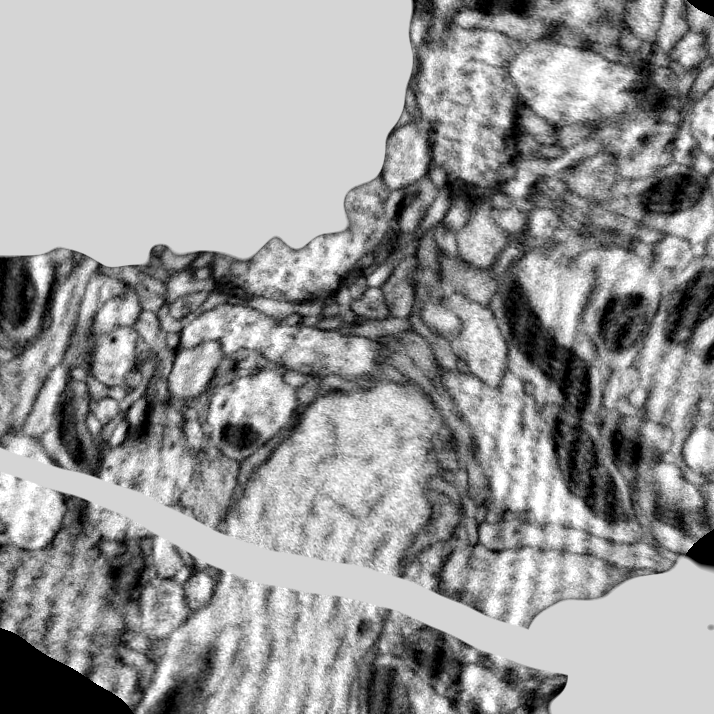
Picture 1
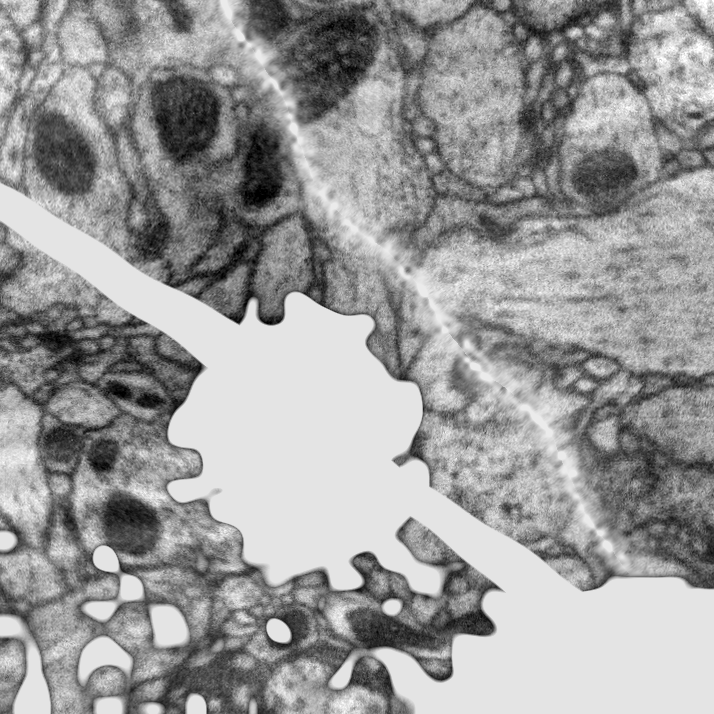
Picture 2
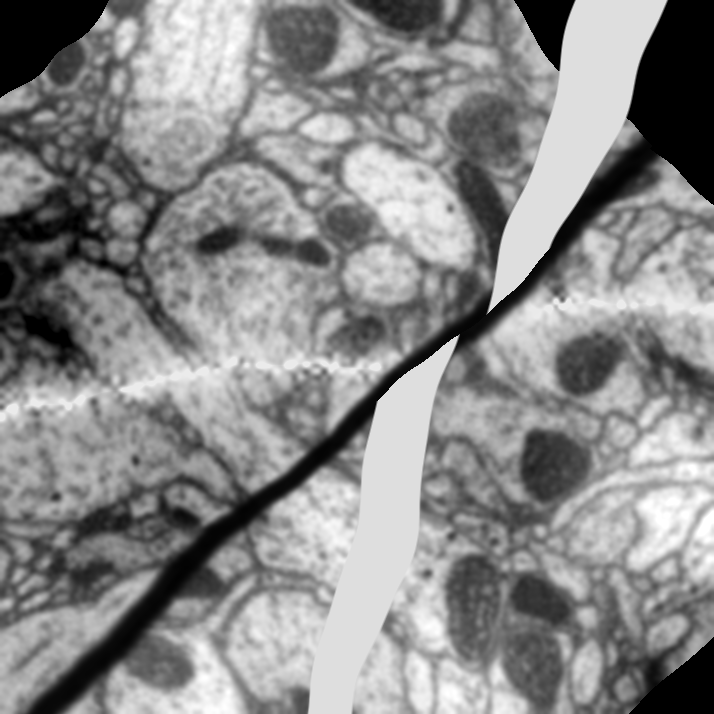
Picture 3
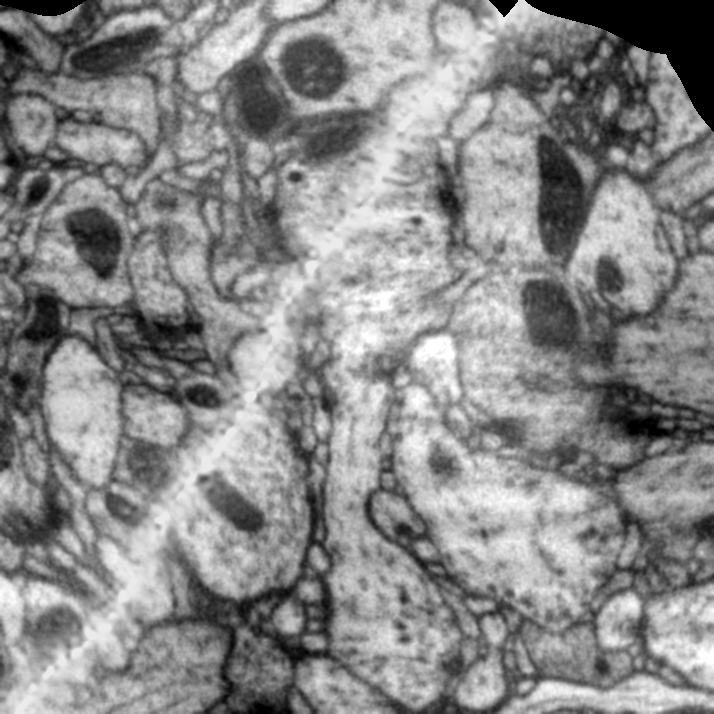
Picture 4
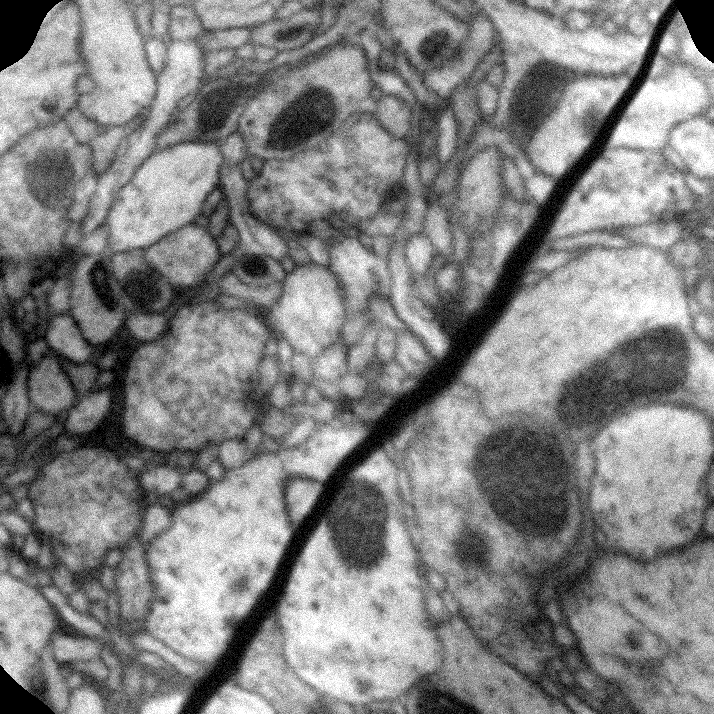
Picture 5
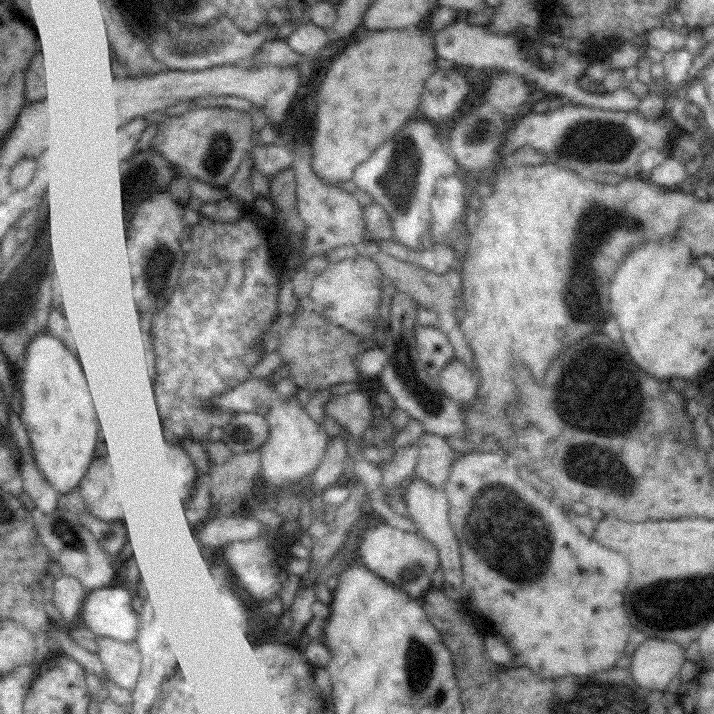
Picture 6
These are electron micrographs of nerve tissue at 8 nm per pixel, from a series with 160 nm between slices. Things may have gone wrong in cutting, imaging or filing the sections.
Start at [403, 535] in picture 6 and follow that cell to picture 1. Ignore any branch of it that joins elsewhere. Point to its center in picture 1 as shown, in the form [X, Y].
[191, 371]

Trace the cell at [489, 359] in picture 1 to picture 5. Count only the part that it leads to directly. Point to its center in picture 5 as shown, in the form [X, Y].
[311, 303]

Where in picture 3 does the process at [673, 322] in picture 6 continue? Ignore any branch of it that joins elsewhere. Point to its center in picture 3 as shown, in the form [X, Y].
[176, 696]

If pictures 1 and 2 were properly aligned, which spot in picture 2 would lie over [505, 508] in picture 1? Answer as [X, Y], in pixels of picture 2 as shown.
[407, 141]

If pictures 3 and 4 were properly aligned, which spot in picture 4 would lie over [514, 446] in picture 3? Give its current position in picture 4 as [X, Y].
[177, 236]

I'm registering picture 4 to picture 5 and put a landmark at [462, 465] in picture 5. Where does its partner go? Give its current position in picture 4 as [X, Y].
[514, 358]

